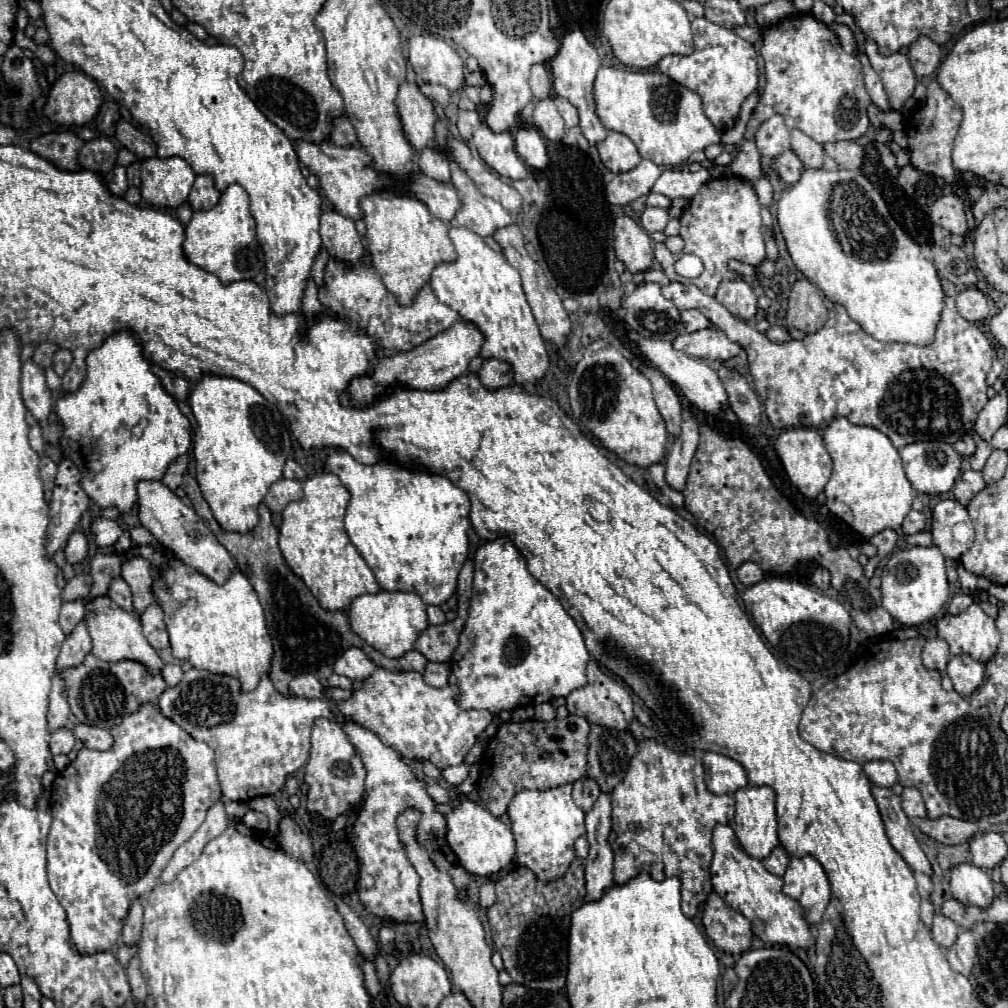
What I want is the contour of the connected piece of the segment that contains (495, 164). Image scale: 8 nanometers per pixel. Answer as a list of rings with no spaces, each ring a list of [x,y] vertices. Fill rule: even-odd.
[[[485,123],[473,133],[473,143],[483,157],[483,161],[507,179],[525,179],[529,169],[525,161],[517,155],[515,143],[509,131],[493,133]]]

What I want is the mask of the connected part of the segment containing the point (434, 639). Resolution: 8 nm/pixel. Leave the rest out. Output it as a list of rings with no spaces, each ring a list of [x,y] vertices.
[[[451,621],[443,625],[429,625],[419,639],[415,641],[415,649],[423,653],[429,661],[435,663],[449,663],[453,657],[453,651],[459,645],[459,635],[461,635],[461,621]]]

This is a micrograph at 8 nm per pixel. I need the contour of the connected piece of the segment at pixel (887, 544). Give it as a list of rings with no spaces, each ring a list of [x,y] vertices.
[[[885,529],[885,531],[881,531],[881,533],[877,533],[877,535],[873,535],[873,537],[869,539],[869,543],[873,543],[873,545],[877,547],[877,555],[869,559],[869,563],[871,563],[873,569],[875,569],[875,565],[877,565],[887,553],[893,551],[897,539],[899,539],[899,531],[895,531],[895,529]]]

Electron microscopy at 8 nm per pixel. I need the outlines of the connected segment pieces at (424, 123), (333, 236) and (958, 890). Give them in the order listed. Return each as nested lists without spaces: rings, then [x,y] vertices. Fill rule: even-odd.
[[[405,81],[399,87],[397,107],[399,107],[403,131],[409,139],[409,143],[417,151],[425,149],[435,137],[433,127],[435,127],[435,121],[437,121],[437,113],[435,113],[433,99],[427,97],[425,93],[421,93],[417,83]]]
[[[327,211],[321,215],[319,233],[329,255],[337,259],[343,259],[347,263],[357,263],[365,255],[353,219],[343,217],[339,211]]]
[[[961,863],[953,867],[951,893],[959,903],[973,905],[979,909],[989,907],[995,899],[993,881],[989,873],[971,863]]]

